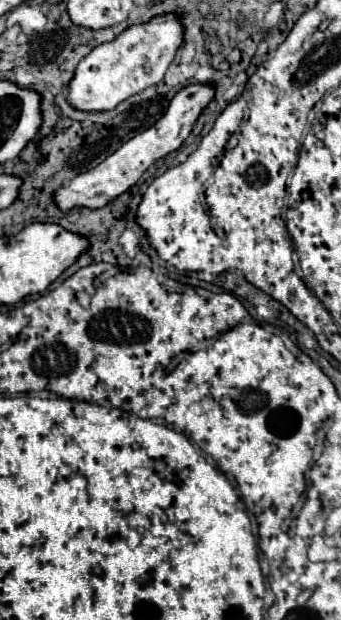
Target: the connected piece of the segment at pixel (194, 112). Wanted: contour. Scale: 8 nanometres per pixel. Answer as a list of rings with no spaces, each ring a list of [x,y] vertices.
[[[190,83],[190,85],[182,87],[172,97],[168,111],[164,113],[164,117],[160,121],[156,121],[156,125],[152,125],[150,129],[146,129],[140,135],[132,137],[116,153],[112,153],[110,157],[106,157],[98,167],[94,167],[94,169],[90,169],[86,173],[76,175],[68,187],[60,187],[56,191],[56,195],[54,195],[56,205],[62,211],[68,211],[72,207],[98,209],[98,207],[104,207],[114,197],[118,197],[120,193],[128,191],[144,175],[144,171],[154,161],[166,157],[168,153],[176,151],[184,143],[184,139],[192,133],[192,127],[198,121],[198,117],[202,115],[202,111],[214,99],[214,91],[216,91],[216,85],[212,85],[212,83],[204,83],[204,85],[202,83]]]

